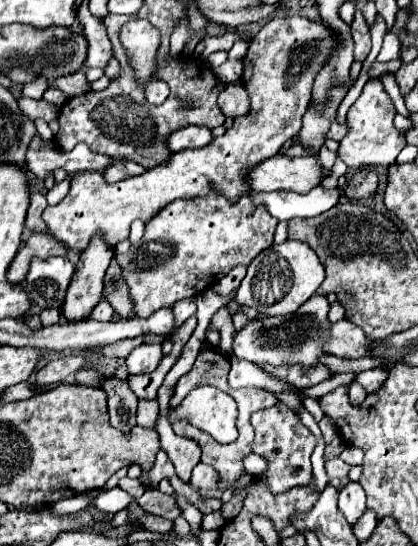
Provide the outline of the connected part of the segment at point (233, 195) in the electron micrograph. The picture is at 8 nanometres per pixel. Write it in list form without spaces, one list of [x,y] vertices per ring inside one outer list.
[[[304,17],[270,19],[250,41],[248,53],[242,59],[242,85],[250,97],[250,113],[236,117],[234,125],[226,129],[222,137],[214,137],[210,145],[178,151],[172,159],[148,169],[140,177],[110,185],[98,171],[72,175],[68,195],[56,207],[44,209],[42,217],[50,233],[70,249],[86,249],[94,235],[102,235],[110,247],[116,247],[120,241],[128,239],[134,219],[146,223],[176,199],[196,199],[216,191],[236,203],[250,191],[250,185],[246,185],[246,169],[258,165],[258,161],[266,161],[266,157],[274,157],[278,149],[298,133],[322,61],[326,61],[338,45],[338,33],[322,25],[322,21]]]

